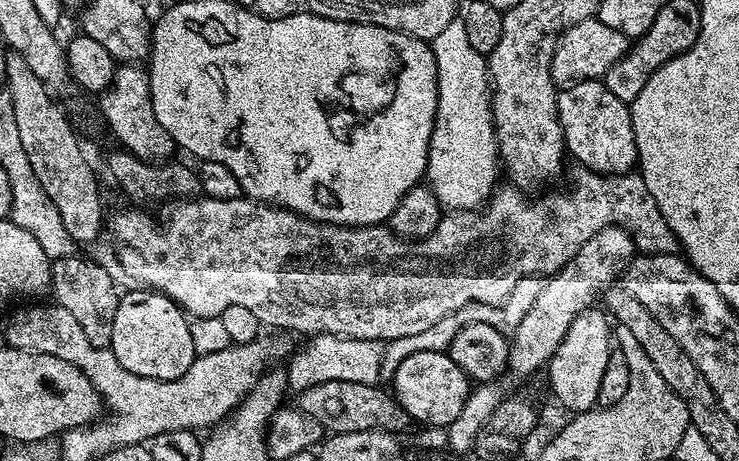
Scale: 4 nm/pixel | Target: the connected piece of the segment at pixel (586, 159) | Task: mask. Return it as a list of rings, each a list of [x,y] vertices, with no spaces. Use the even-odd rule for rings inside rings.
[[[603,79],[577,80],[574,84],[561,87],[556,94],[556,109],[558,110],[558,122],[562,126],[567,155],[571,159],[573,156],[579,167],[605,174],[631,172],[637,167],[631,107],[624,104],[622,98],[614,98],[614,94],[606,90]]]

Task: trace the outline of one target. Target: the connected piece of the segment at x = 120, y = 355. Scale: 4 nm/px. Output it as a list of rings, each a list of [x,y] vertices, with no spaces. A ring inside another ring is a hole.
[[[140,290],[128,292],[115,305],[113,336],[110,347],[114,358],[139,376],[155,380],[177,380],[190,370],[197,358],[194,338],[190,338],[190,320],[180,305],[163,292]],[[120,302],[120,304],[119,304]]]

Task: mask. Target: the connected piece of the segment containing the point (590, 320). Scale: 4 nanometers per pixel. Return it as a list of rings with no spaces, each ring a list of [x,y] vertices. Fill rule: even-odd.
[[[586,309],[574,318],[567,328],[567,334],[546,364],[555,398],[572,414],[591,411],[597,405],[599,383],[602,382],[603,371],[612,351],[609,319],[601,309],[596,309]]]

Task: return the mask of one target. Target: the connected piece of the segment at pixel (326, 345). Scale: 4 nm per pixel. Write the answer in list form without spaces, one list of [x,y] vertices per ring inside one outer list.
[[[325,332],[313,335],[312,340],[292,360],[292,369],[287,369],[286,376],[296,390],[318,386],[322,382],[362,382],[376,384],[381,379],[380,367],[384,361],[384,344],[379,340],[359,340],[349,336],[331,336]]]

